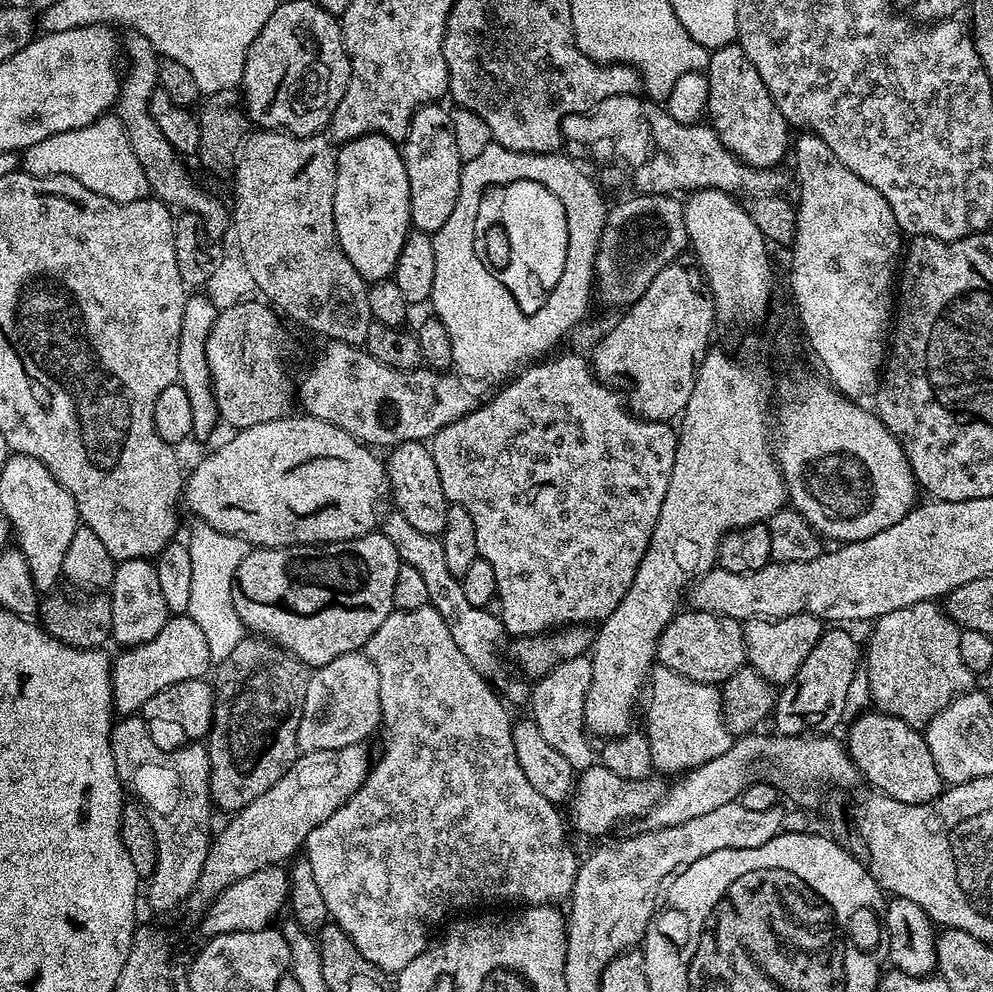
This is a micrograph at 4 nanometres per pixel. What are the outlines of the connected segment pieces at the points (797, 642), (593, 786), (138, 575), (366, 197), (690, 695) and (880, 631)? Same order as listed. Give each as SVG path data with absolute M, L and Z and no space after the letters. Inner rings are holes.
M809 612L783 618L749 620L744 624L744 650L747 663L772 685L789 684L825 630L825 625Z
M593 762L589 768L583 769L575 777L572 794L566 804L566 812L570 817L570 824L588 836L600 836L611 830L615 824L623 820L643 818L657 802L664 797L666 784L660 780L645 778L641 780L627 780L620 778L613 771L599 762Z
M151 559L119 561L112 579L110 595L112 597L112 640L120 643L121 649L134 648L137 644L150 642L150 638L154 638L154 634L158 634L158 630L166 626L170 613L166 606L166 598L162 598L158 570Z
M379 134L343 141L336 153L334 226L346 258L354 262L354 270L358 270L364 280L379 282L391 277L398 262L398 254L402 254L402 242L406 242L411 223L410 182L406 178L401 149L393 141Z
M656 666L650 673L650 692L651 688L648 721L642 726L642 732L648 737L652 768L656 772L687 774L730 750L734 737L722 718L717 685L694 682L674 670Z
M923 600L914 606L902 606L902 610L890 610L890 614L882 614L871 625L868 648L866 644L868 694L875 711L884 712L887 716L897 716L913 726L927 725L951 700L973 691L974 688L974 674L966 670L966 662L962 662L958 654L958 638L962 629L938 605L939 603L931 600Z

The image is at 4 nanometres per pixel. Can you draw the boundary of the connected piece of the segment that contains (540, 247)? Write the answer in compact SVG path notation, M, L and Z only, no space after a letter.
M516 184L516 188L508 188L504 219L508 220L508 232L512 232L516 249L530 258L536 276L548 284L556 284L560 264L564 264L564 212L560 212L560 204L544 188L536 188L536 184Z

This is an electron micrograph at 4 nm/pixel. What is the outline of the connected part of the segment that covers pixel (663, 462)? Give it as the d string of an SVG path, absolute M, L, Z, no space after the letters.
M580 356L548 359L552 358L544 358L525 367L519 375L512 378L517 380L509 379L509 384L489 404L488 401L481 403L470 414L450 422L450 426L438 430L438 434L430 441L434 466L438 466L438 478L442 478L442 490L449 504L462 506L468 511L470 518L474 518L478 557L490 562L494 570L500 623L503 624L505 633L512 638L531 636L553 626L584 626L589 623L587 620L603 622L619 606L630 590L638 566L650 546L650 534L654 534L658 510L662 510L662 498L666 498L666 486L670 486L670 474L674 470L676 432L671 423L642 420L633 414L621 393L597 380L591 363L585 357L584 360Z

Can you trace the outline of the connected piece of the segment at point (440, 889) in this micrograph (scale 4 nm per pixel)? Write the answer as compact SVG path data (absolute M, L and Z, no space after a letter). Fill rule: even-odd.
M431 606L427 608L419 608L418 610L410 610L409 612L401 612L393 610L386 618L386 622L382 622L382 626L378 626L378 630L374 630L374 634L368 640L366 651L370 662L374 662L374 666L378 670L378 694L380 695L380 718L382 721L382 733L384 732L384 753L380 756L380 761L371 765L368 777L364 779L364 784L358 789L346 803L341 806L334 814L330 814L330 818L326 818L326 822L322 822L315 830L308 835L306 845L306 857L308 858L311 869L314 870L314 880L318 882L318 887L322 890L323 901L328 907L329 917L342 930L346 930L346 934L354 942L354 946L358 946L358 954L362 954L362 958L366 958L366 962L374 962L374 966L378 966L385 974L399 974L410 962L414 962L414 958L418 958L418 954L422 954L424 949L430 943L428 931L443 918L447 912L460 912L463 908L472 908L479 900L521 900L519 903L524 906L533 904L551 904L555 905L556 900L567 901L572 894L572 887L576 881L576 870L578 867L578 856L576 860L576 852L568 845L568 840L564 837L564 824L566 828L566 820L562 815L561 809L552 801L542 798L542 794L538 794L538 790L534 790L534 786L530 786L526 774L522 774L522 766L518 766L518 756L514 754L514 742L512 741L512 725L513 717L508 717L509 709L506 707L505 701L498 695L497 689L490 686L489 681L485 680L474 670L474 666L470 666L470 662L466 662L466 654L462 654L462 650L458 650L454 638L450 638L450 630L446 630L446 622L442 622L442 614L438 614L438 610L434 610Z

